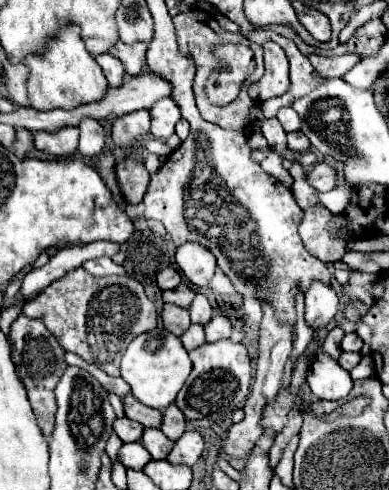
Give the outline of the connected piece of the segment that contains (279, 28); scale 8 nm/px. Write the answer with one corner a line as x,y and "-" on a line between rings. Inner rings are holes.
274,24
271,25
270,28
275,30
275,32
278,32
278,34
294,41
296,46
298,46
298,49
302,54
310,54
310,52
318,52
318,50
306,50
308,45
305,44
302,39
294,32
292,28
289,28
284,25

